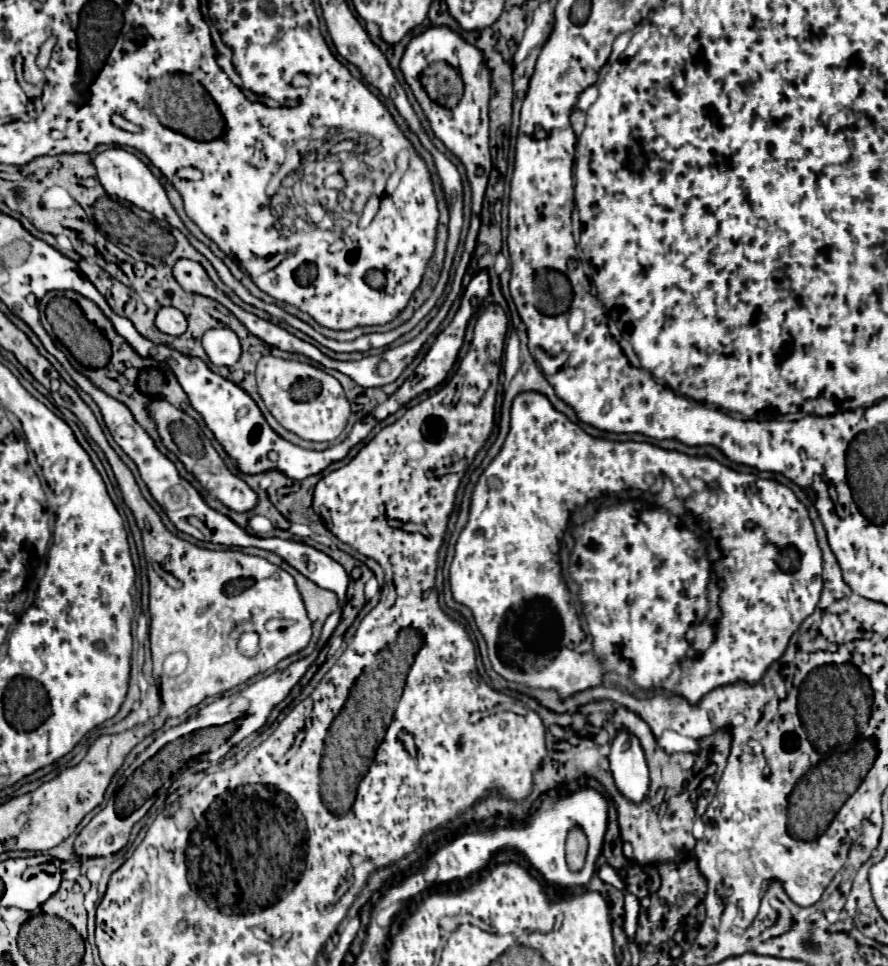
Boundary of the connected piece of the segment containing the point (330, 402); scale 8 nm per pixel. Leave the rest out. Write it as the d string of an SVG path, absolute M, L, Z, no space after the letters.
M264 356L256 368L256 382L266 408L288 432L313 442L328 442L343 432L351 414L351 405L340 382L324 370L296 360Z

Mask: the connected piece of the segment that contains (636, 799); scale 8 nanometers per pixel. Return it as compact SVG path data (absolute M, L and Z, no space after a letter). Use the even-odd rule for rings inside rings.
M618 732L610 750L610 770L620 794L632 804L640 804L648 796L648 766L636 736Z

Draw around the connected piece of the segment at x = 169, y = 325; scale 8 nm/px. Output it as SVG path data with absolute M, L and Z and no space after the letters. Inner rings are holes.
M160 308L156 314L156 328L168 336L182 336L186 332L186 318L178 308Z

